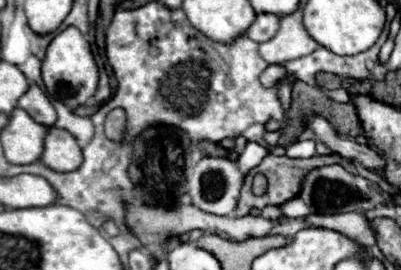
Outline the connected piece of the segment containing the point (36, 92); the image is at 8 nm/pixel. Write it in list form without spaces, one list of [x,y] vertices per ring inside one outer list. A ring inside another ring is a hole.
[[[30,84],[30,88],[26,90],[26,94],[20,96],[18,106],[24,108],[36,122],[44,124],[44,126],[52,126],[56,122],[56,110],[50,104],[50,100],[46,98],[46,94],[36,86]]]

